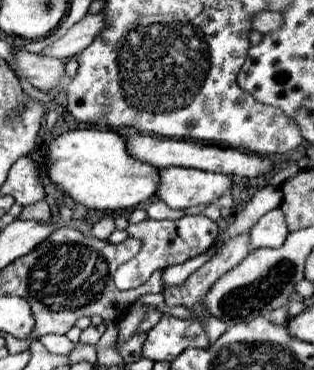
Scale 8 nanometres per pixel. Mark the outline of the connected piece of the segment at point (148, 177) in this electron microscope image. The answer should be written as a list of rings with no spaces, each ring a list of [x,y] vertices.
[[[76,129],[54,139],[48,145],[48,175],[74,201],[100,211],[136,207],[154,197],[160,183],[158,167],[132,157],[124,137],[110,129]]]

